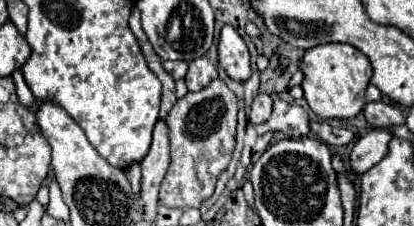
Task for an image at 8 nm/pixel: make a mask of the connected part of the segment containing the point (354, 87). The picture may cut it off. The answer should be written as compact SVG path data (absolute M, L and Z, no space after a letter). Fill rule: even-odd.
M327 43L307 49L301 57L299 69L305 79L301 83L309 107L321 119L353 119L365 105L365 89L371 79L369 59L349 43Z

